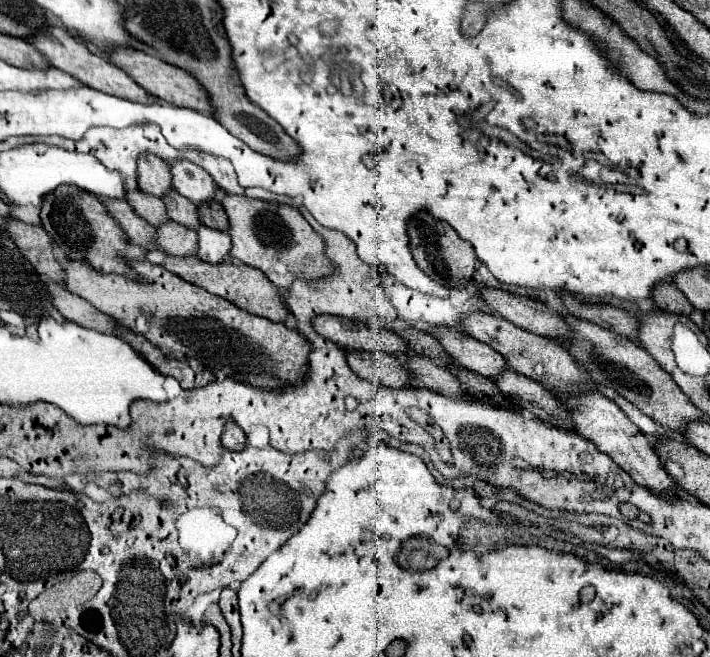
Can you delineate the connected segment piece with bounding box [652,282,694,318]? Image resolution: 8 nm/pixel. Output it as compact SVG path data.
M670 282L668 284L658 284L652 292L652 300L660 310L672 312L672 314L682 314L682 316L688 316L688 318L694 310L694 306L686 300L686 296Z

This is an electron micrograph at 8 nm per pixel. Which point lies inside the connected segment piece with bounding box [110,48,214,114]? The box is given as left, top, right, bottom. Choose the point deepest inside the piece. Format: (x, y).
(171, 84)

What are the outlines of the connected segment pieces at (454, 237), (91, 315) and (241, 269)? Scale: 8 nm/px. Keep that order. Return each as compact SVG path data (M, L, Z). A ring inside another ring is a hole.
M418 212L408 222L408 236L410 236L410 250L414 254L414 260L422 272L426 272L434 282L446 286L446 288L466 288L468 282L476 278L476 254L474 248L462 240L450 224L440 222L432 218L426 212ZM438 228L444 228L444 234L438 232Z
M50 282L50 294L52 294L54 306L60 310L60 314L66 320L80 324L82 328L88 328L88 330L120 336L120 330L114 318L110 318L108 314L102 314L100 310L96 310L92 304L88 304L80 296L70 294L62 284Z
M166 256L164 268L190 284L204 288L210 294L230 300L234 306L238 306L250 314L264 316L272 322L286 322L286 318L290 314L280 290L258 268L250 268L244 264L216 264L216 266L212 266L200 258L176 258L176 256Z

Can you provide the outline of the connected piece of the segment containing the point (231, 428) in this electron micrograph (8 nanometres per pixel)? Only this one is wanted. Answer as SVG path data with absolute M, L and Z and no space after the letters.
M228 422L226 424L226 432L222 436L222 444L228 450L242 450L246 446L246 436L234 422Z

